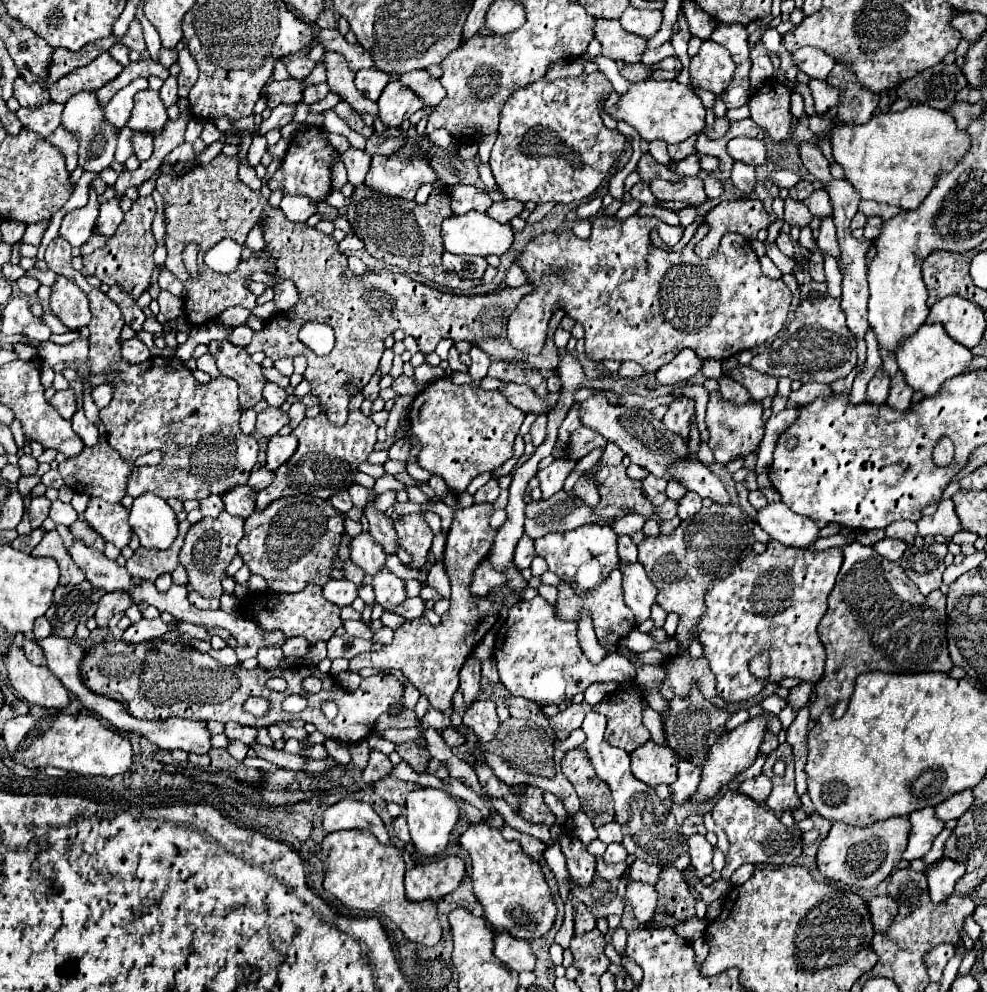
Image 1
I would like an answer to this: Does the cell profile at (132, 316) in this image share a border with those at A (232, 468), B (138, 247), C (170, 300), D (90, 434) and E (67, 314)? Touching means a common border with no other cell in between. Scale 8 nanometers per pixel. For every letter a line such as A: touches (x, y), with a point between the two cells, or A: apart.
A: touches (117, 306)
B: touches (124, 289)
C: apart
D: apart
E: apart

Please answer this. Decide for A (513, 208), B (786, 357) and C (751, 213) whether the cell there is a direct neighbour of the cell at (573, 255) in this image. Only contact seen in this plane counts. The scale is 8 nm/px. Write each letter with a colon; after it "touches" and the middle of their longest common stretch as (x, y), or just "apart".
A: apart
B: touches (774, 336)
C: touches (719, 242)

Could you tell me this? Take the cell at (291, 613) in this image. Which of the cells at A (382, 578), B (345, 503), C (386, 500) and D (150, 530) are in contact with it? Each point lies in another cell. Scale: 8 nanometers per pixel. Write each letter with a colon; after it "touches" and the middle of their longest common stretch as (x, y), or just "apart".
A: apart
B: apart
C: apart
D: apart

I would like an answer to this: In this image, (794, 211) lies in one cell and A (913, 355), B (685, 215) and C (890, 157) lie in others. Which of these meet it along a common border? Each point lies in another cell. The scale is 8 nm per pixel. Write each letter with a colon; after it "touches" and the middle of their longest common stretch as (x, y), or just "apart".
A: apart
B: apart
C: apart

